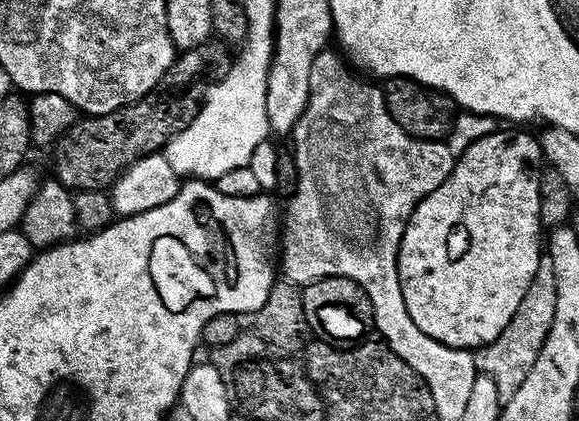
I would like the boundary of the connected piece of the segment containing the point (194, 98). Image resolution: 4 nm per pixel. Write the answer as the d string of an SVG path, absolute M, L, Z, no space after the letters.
M212 41L196 51L185 51L168 72L168 78L162 84L163 90L159 93L125 111L90 117L79 122L60 139L55 148L54 175L58 182L72 193L107 192L116 186L116 180L128 168L151 155L161 154L168 148L170 141L174 141L174 137L194 125L212 91L221 87L232 75L234 55L232 57L227 50L231 51L227 46Z

